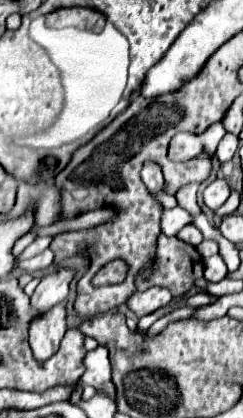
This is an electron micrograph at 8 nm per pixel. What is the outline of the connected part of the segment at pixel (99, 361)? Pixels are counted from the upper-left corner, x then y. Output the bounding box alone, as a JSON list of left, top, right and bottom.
[82,347,116,399]

